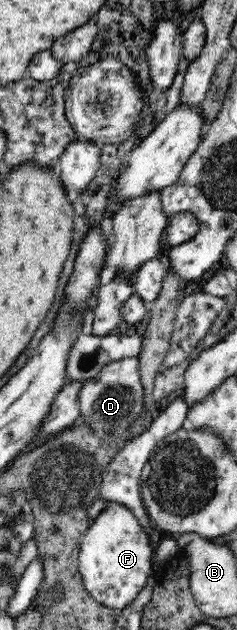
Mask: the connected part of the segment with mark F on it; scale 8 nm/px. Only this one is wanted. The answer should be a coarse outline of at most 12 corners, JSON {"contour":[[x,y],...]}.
{"contour":[[110,502],[79,543],[91,597],[119,614],[154,574],[138,518]]}

